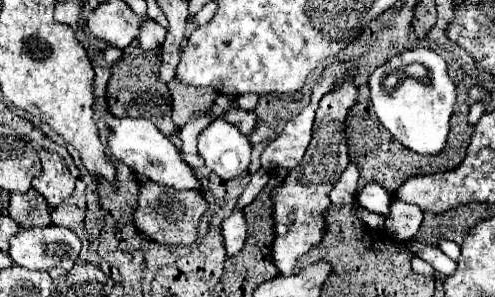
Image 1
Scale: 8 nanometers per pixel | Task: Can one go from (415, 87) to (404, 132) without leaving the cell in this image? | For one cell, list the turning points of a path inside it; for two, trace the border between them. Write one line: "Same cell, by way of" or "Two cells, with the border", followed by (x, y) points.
Same cell, by way of (412, 110)

